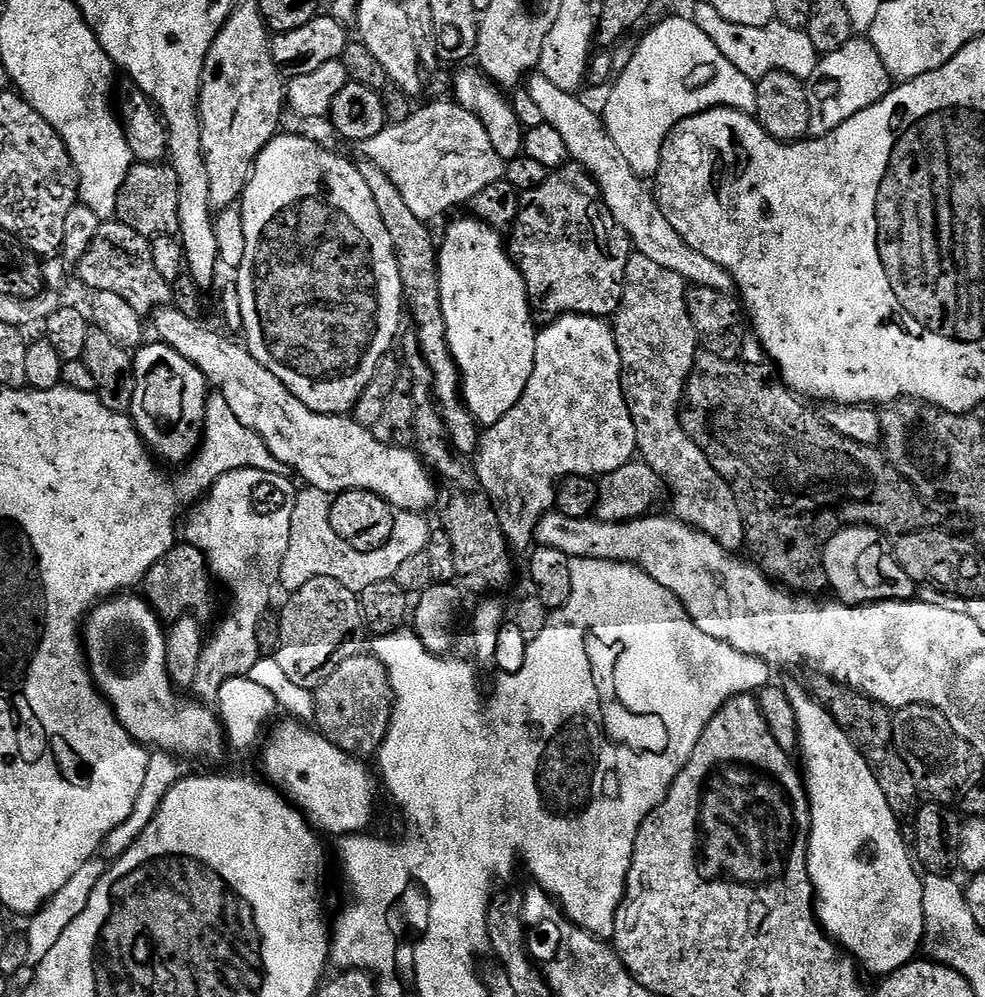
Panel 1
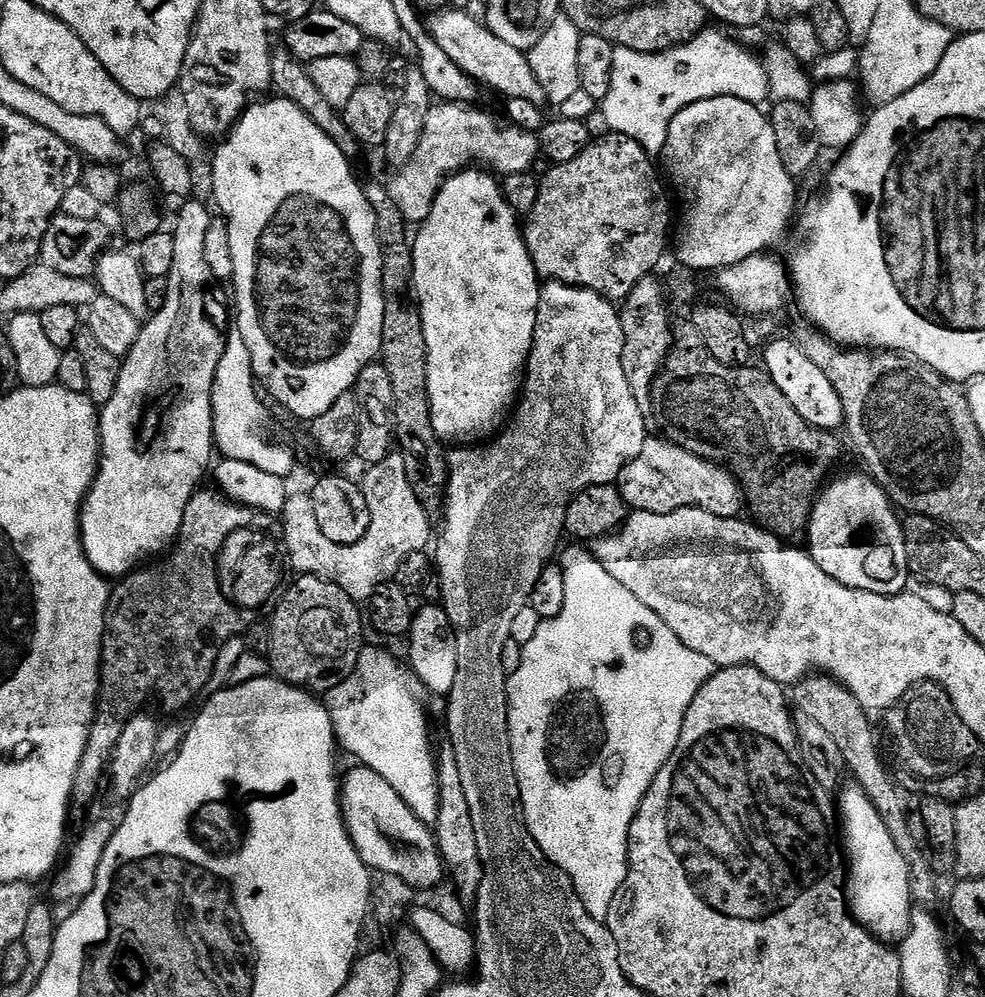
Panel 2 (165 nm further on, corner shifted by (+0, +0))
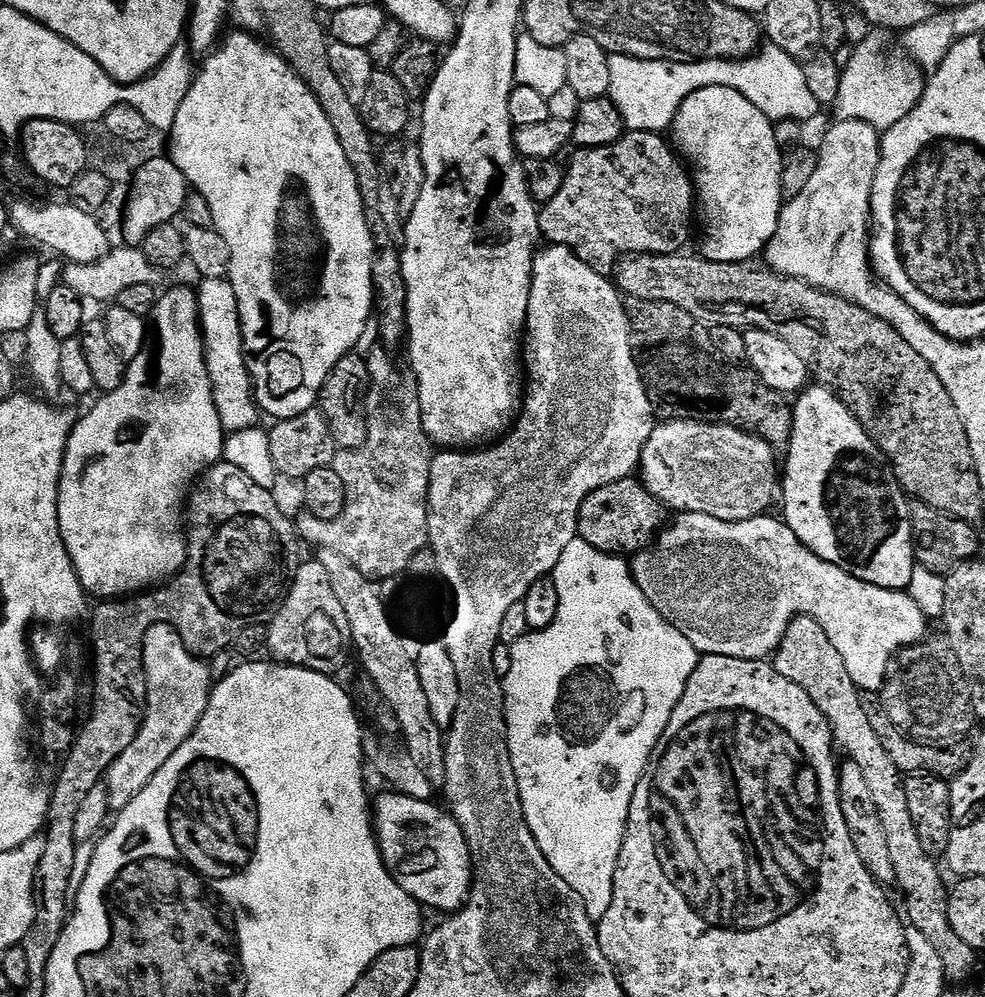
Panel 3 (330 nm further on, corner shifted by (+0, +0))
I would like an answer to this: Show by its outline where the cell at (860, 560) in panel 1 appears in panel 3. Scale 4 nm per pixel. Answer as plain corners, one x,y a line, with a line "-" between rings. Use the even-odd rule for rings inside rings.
809,386
803,392
799,393
797,400
800,401
795,401
792,409
792,438
786,446
786,451
788,451
788,465
783,465
782,468
782,504
784,500
782,519
784,523
790,526
790,530
794,530
797,538
818,558
822,558
826,562
830,562
834,566
846,570
851,576
867,584
873,584
891,592
905,591
910,586
914,570
918,567
916,563
916,544
912,541
912,510
909,497
885,469
885,473
880,469
882,466
885,467
886,464
883,452
872,441
870,434
860,424
856,415
843,404
839,396
831,388

